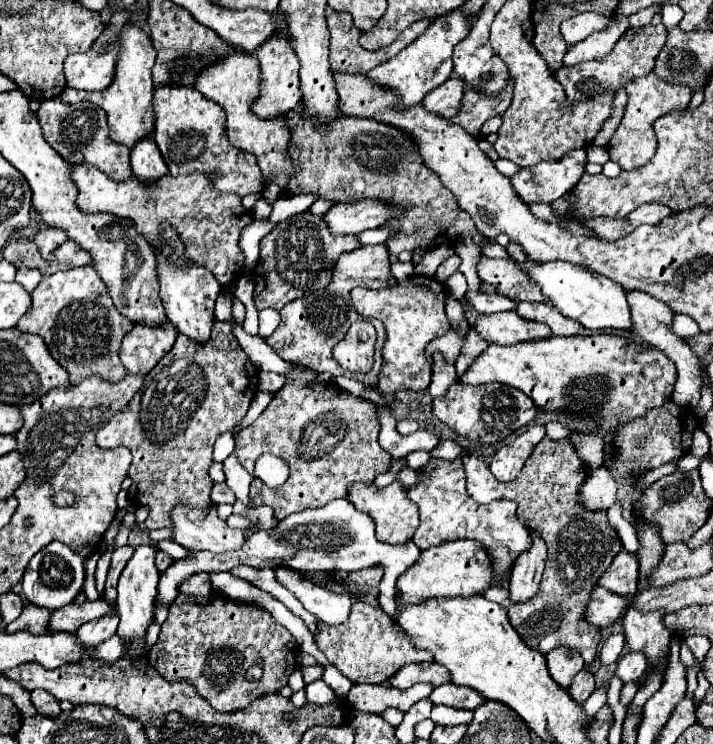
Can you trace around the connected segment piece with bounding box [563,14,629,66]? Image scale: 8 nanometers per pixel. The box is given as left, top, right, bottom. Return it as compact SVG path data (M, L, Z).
M615 14L607 28L593 32L589 38L585 38L577 44L571 44L567 48L563 64L573 66L573 64L581 64L581 62L587 62L587 60L593 60L593 58L603 58L605 54L609 54L609 50L615 46L615 42L627 30L629 30L629 18Z

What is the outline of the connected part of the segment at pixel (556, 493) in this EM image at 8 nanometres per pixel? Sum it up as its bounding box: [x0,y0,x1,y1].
[431,436,621,668]

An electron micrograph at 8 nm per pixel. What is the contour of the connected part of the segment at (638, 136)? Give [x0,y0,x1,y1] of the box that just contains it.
[607,72,693,170]

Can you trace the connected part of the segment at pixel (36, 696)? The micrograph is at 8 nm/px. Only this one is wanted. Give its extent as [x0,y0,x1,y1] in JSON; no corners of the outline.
[31,690,61,718]

